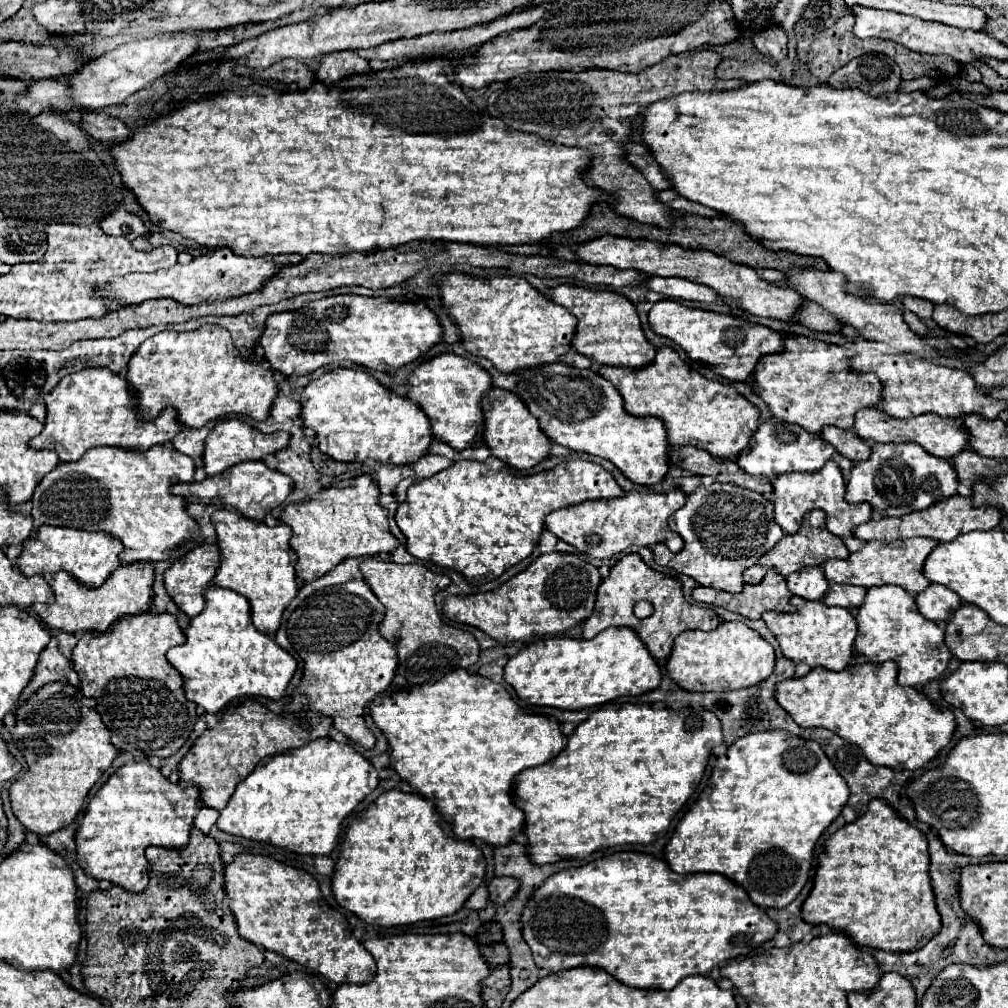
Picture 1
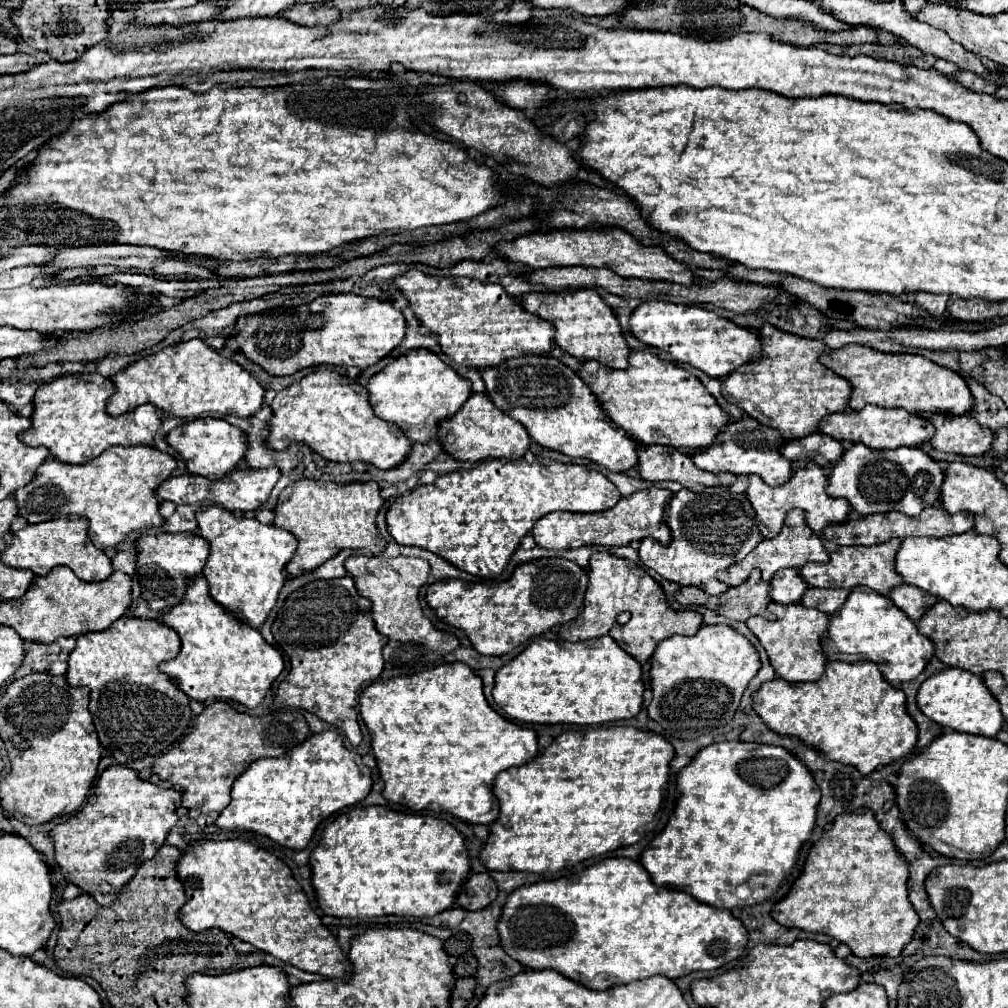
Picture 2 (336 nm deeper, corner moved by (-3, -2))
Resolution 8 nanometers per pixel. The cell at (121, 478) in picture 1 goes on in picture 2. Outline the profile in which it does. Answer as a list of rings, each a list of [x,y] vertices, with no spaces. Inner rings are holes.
[[[114,446],[86,464],[64,464],[48,458],[32,482],[14,492],[18,514],[30,524],[58,516],[82,516],[88,520],[88,538],[96,548],[116,548],[128,532],[158,528],[164,518],[158,514],[156,486],[170,478],[176,460],[152,446]]]

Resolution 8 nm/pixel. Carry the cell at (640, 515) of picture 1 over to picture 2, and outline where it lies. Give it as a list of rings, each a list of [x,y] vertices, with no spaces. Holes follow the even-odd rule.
[[[646,488],[632,496],[620,498],[614,508],[608,508],[604,512],[596,514],[574,514],[574,512],[552,512],[540,518],[530,534],[534,536],[536,544],[550,550],[562,550],[562,548],[580,548],[580,546],[626,546],[632,540],[642,540],[646,536],[658,540],[660,544],[668,546],[672,536],[668,526],[664,524],[664,508],[670,502],[672,492],[662,488]]]

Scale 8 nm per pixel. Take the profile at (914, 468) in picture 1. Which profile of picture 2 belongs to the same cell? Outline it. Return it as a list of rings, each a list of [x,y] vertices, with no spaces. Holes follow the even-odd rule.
[[[852,444],[834,464],[826,494],[834,498],[846,498],[860,516],[884,514],[892,510],[904,512],[908,516],[918,516],[926,506],[938,504],[942,482],[942,468],[918,448],[872,450],[864,444]]]

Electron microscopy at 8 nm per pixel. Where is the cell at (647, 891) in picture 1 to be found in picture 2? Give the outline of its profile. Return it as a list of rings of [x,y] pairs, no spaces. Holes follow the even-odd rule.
[[[606,858],[586,867],[576,878],[516,888],[502,908],[498,934],[504,952],[526,968],[556,970],[592,990],[608,990],[654,974],[676,980],[690,972],[722,968],[726,962],[736,960],[748,944],[746,928],[730,914],[730,910],[702,904],[680,890],[654,886],[644,866],[628,858]]]

